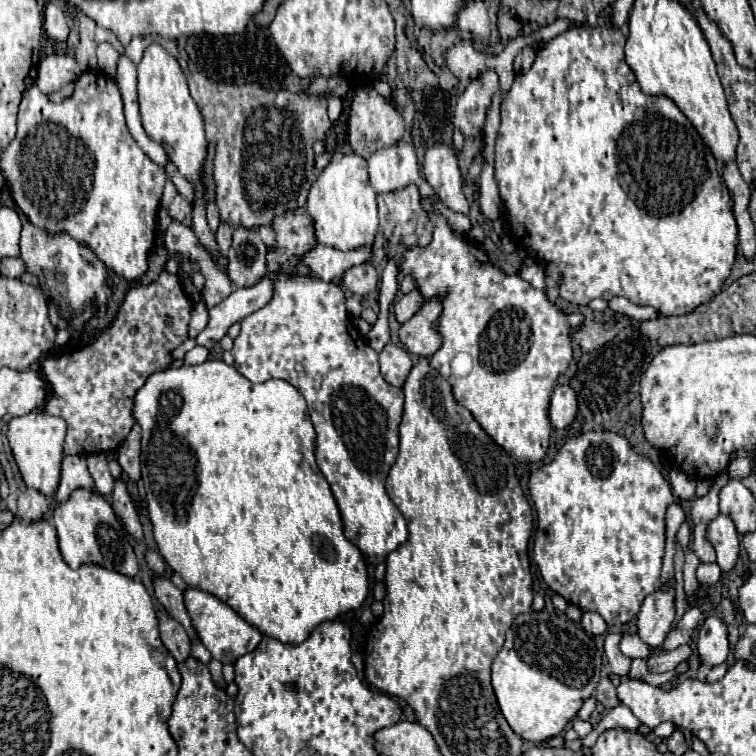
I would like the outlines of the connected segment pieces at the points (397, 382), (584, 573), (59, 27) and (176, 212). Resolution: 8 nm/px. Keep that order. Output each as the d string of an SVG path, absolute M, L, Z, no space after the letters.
M389 342L383 348L383 352L379 354L379 364L381 364L381 376L391 386L403 386L403 382L407 380L407 376L411 372L411 366L413 366L409 354L393 342Z
M607 430L605 432L585 432L585 434L569 438L559 448L557 456L549 464L533 470L529 474L529 484L527 486L529 486L533 506L537 510L537 532L535 532L535 544L533 544L533 558L539 566L539 570L541 570L541 576L547 582L547 586L553 592L561 594L569 604L579 606L583 612L593 610L593 612L601 614L601 618L607 622L607 626L629 624L637 616L645 596L655 592L655 588L659 584L659 576L661 576L661 560L663 560L663 554L665 554L665 510L673 502L673 494L671 494L669 482L663 478L659 468L649 458L639 456L631 448L631 444L615 432L607 432Z
M47 4L45 6L45 14L43 14L43 26L45 26L45 32L51 40L67 40L69 36L69 26L67 26L67 20L65 20L65 14L59 6L55 4Z
M177 194L173 198L173 202L169 204L169 214L173 220L177 220L185 226L193 226L193 208L181 194Z

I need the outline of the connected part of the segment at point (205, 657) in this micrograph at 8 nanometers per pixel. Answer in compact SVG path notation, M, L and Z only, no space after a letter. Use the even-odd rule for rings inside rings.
M197 638L197 640L193 640L191 656L193 656L193 658L197 658L197 660L201 660L203 664L209 664L209 660L211 660L211 652L201 644L201 640L199 640L199 638Z

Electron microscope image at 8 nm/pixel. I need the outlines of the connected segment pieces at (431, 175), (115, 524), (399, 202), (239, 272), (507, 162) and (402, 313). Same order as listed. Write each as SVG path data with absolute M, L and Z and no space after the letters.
M443 144L431 146L425 152L423 174L447 208L451 208L453 212L469 214L469 200L461 190L463 182L457 164L457 154L451 146Z
M77 488L67 502L59 504L53 512L57 538L59 538L59 550L63 560L71 568L79 568L83 564L99 564L109 570L121 572L125 576L135 576L139 566L135 552L125 536L125 530L121 522L117 520L111 504L97 492Z
M415 184L399 192L381 194L377 202L385 240L401 240L405 246L427 246L431 242L433 226L421 208L421 196Z
M235 228L233 244L227 254L227 276L233 286L253 286L265 276L267 246L257 230Z
M571 26L537 50L533 66L515 76L513 86L501 104L501 128L495 144L495 180L515 242L535 250L539 264L545 266L545 272L559 280L561 298L585 306L593 298L611 300L613 296L623 296L633 304L657 308L661 316L681 316L699 304L709 302L731 274L737 254L737 224L733 212L729 210L729 190L721 182L713 154L673 100L641 92L633 70L625 64L625 56L619 52L619 46L625 46L625 36L617 28Z
M417 290L401 296L395 302L395 318L397 318L397 322L401 322L401 324L407 322L421 306L423 306L423 296Z

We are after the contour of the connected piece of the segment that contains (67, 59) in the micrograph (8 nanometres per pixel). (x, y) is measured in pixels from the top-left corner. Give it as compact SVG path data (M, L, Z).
M67 54L46 56L38 64L37 72L35 82L41 92L55 92L81 74L74 57Z

